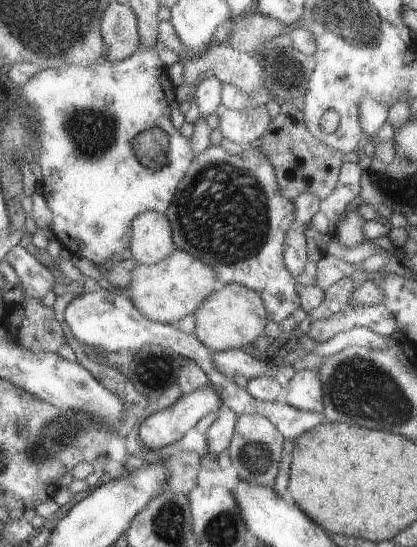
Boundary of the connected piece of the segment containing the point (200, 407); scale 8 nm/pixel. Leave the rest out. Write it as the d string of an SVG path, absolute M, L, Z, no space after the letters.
M209 385L209 388L199 388L193 393L184 394L182 397L169 406L168 409L153 412L140 425L138 438L143 445L153 448L163 448L180 441L191 429L194 429L203 416L209 412L218 411L223 405L221 394L218 390Z

